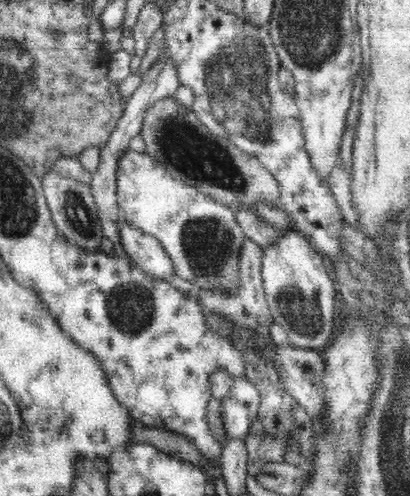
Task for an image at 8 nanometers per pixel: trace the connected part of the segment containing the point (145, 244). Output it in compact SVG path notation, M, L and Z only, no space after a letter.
M126 220L119 222L119 242L133 263L150 276L168 281L170 276L177 275L171 258L159 240Z

